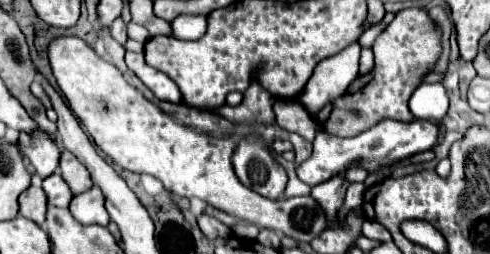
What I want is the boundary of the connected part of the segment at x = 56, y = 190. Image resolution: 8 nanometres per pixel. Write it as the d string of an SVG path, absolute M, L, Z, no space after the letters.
M51 174L43 180L43 190L47 194L47 200L49 200L49 206L59 206L59 208L67 208L73 194L71 194L71 188L67 186L67 182L61 178L61 174Z

